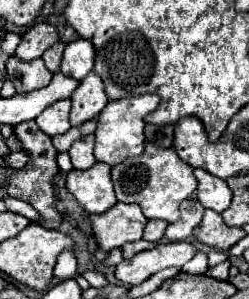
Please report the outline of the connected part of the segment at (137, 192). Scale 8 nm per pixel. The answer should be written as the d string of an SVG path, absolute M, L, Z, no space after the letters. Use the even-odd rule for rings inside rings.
M151 143L145 145L143 155L129 157L123 163L115 165L111 169L111 175L115 183L117 201L137 203L147 219L165 219L169 223L175 223L179 219L179 203L191 197L191 193L197 189L193 167L181 161L173 147L161 149Z

